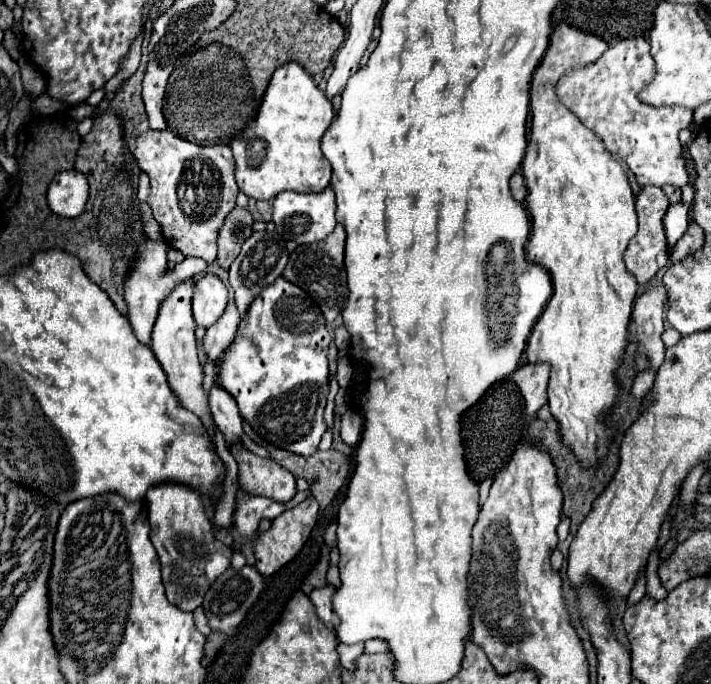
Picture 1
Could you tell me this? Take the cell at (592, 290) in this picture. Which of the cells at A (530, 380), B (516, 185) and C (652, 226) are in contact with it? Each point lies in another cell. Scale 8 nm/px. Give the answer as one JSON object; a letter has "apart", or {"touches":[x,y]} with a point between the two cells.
{"A":{"touches":[548,375]},"B":{"touches":[525,185]},"C":{"touches":[629,243]}}

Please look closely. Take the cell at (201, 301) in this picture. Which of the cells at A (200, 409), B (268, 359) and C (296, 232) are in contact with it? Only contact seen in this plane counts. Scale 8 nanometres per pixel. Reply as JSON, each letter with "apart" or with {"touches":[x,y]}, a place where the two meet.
{"A":{"touches":[191,305]},"B":"apart","C":"apart"}

